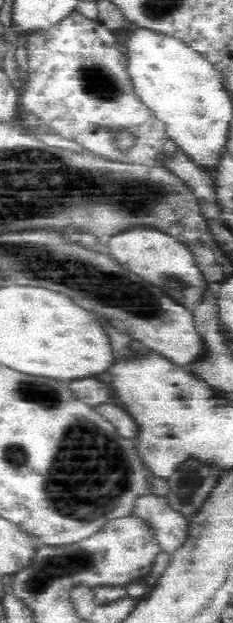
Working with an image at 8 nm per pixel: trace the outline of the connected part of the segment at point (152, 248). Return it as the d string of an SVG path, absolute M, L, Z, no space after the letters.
M124 229L122 232L112 232L106 241L107 252L122 268L138 275L144 281L159 287L173 301L191 309L200 303L199 291L208 284L200 274L193 254L177 239L156 231L156 229Z

